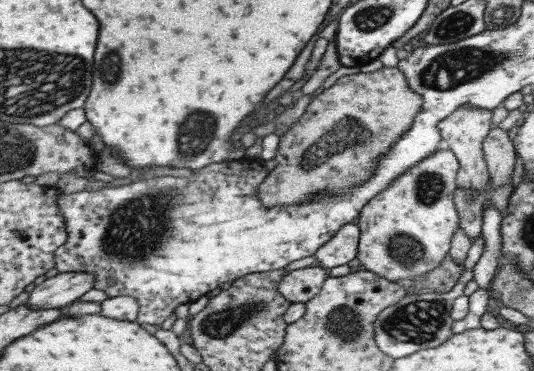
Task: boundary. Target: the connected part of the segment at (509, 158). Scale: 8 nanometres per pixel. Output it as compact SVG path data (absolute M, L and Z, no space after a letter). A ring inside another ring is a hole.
M494 126L484 138L483 153L491 175L492 188L510 184L516 164L516 151L508 132Z

